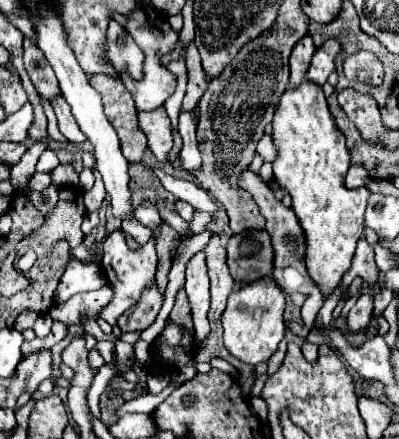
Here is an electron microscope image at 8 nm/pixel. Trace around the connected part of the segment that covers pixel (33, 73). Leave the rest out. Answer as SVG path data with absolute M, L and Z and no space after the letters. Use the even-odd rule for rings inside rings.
M28 37L24 39L24 67L26 67L36 91L40 93L42 99L52 101L52 97L62 95L56 75L50 69L44 53L40 53L40 49Z

